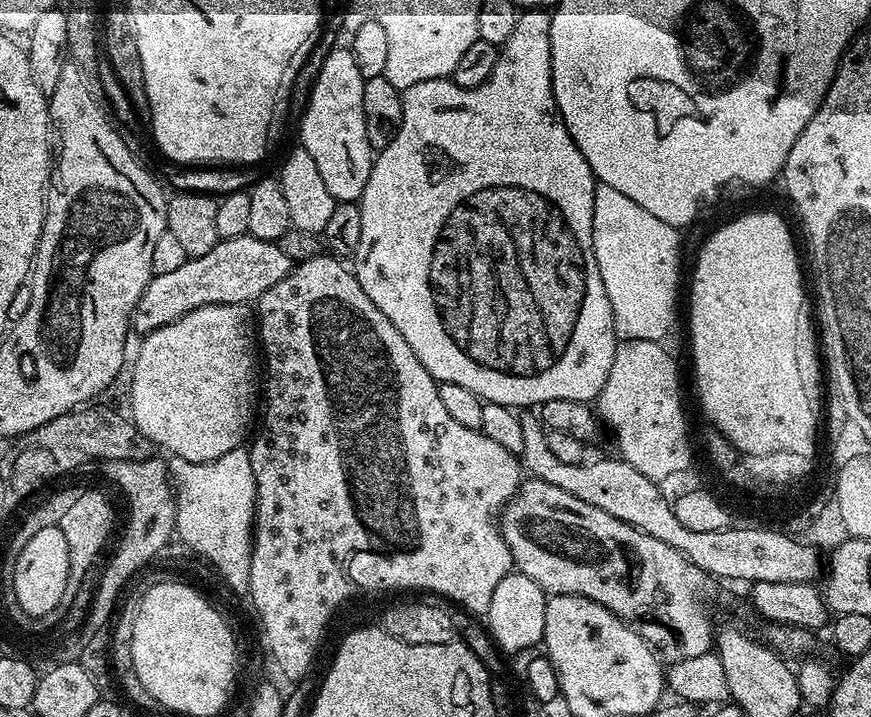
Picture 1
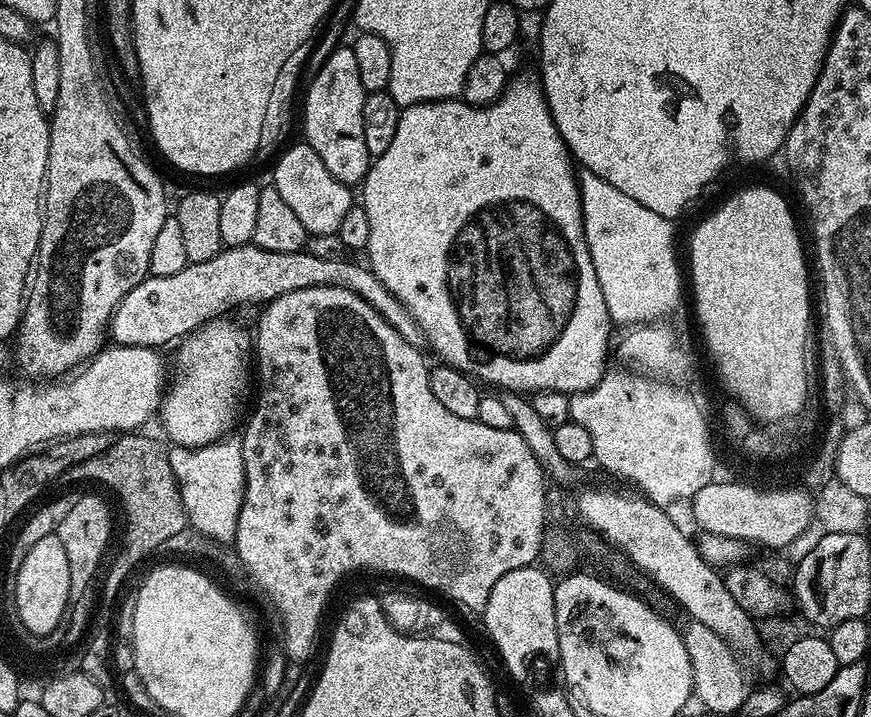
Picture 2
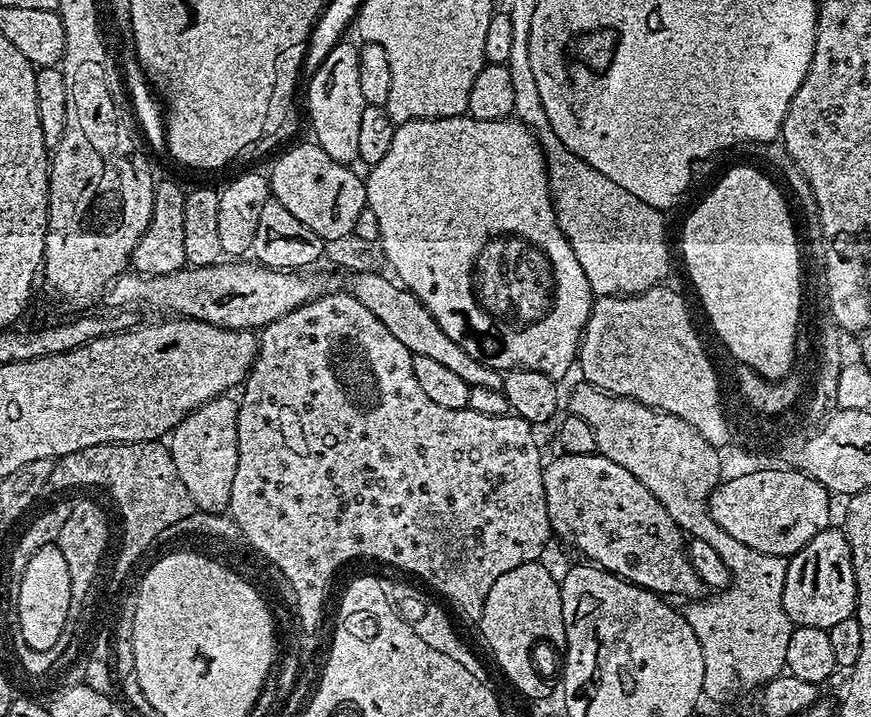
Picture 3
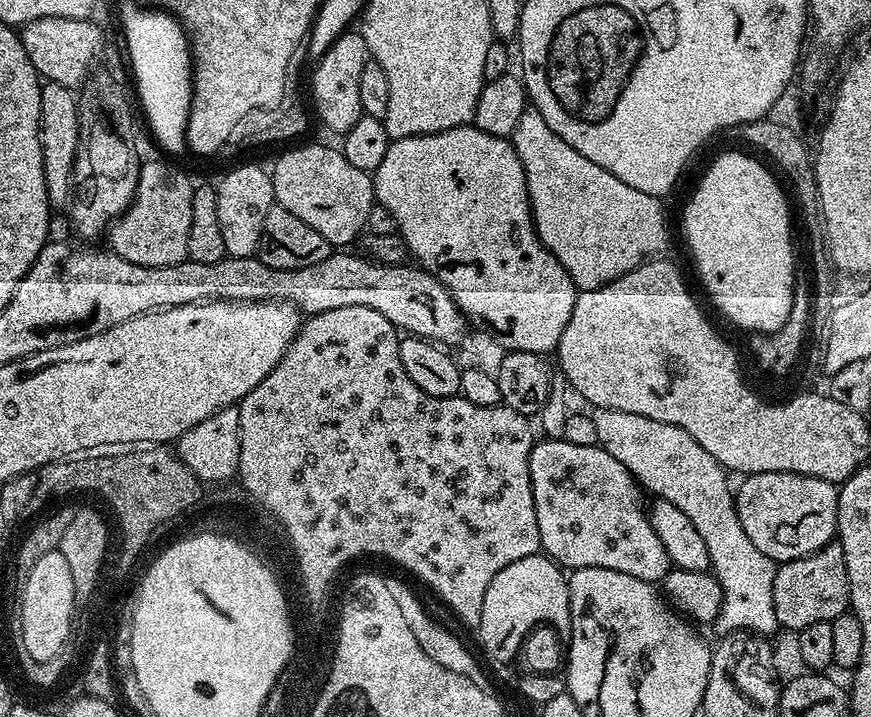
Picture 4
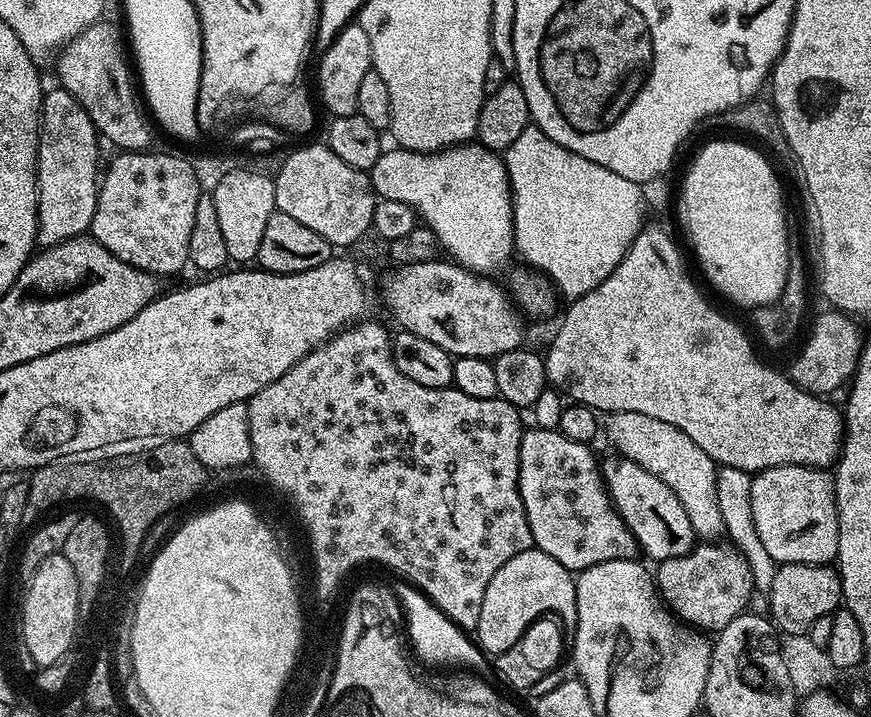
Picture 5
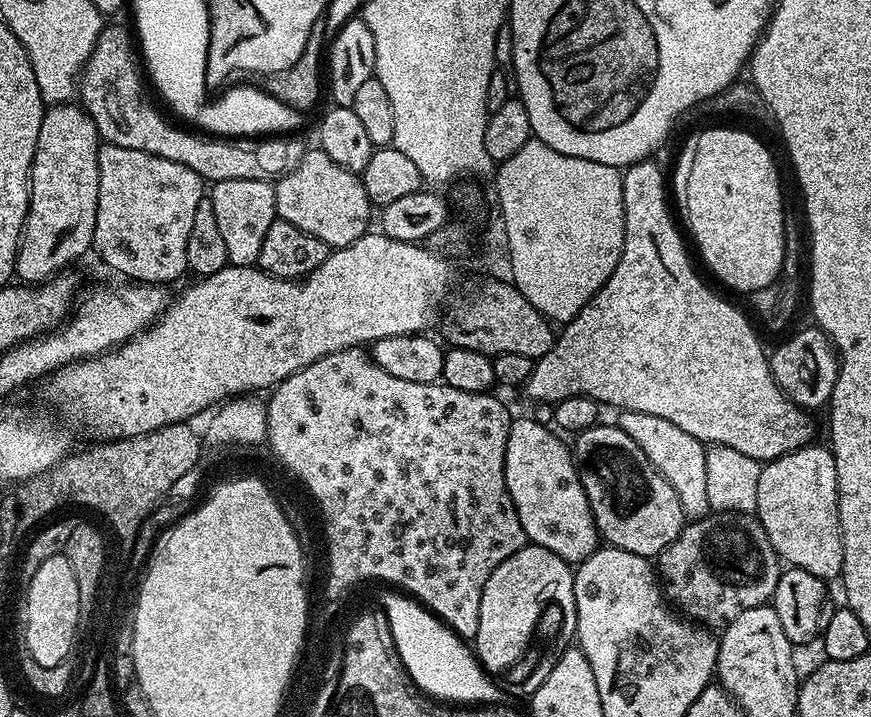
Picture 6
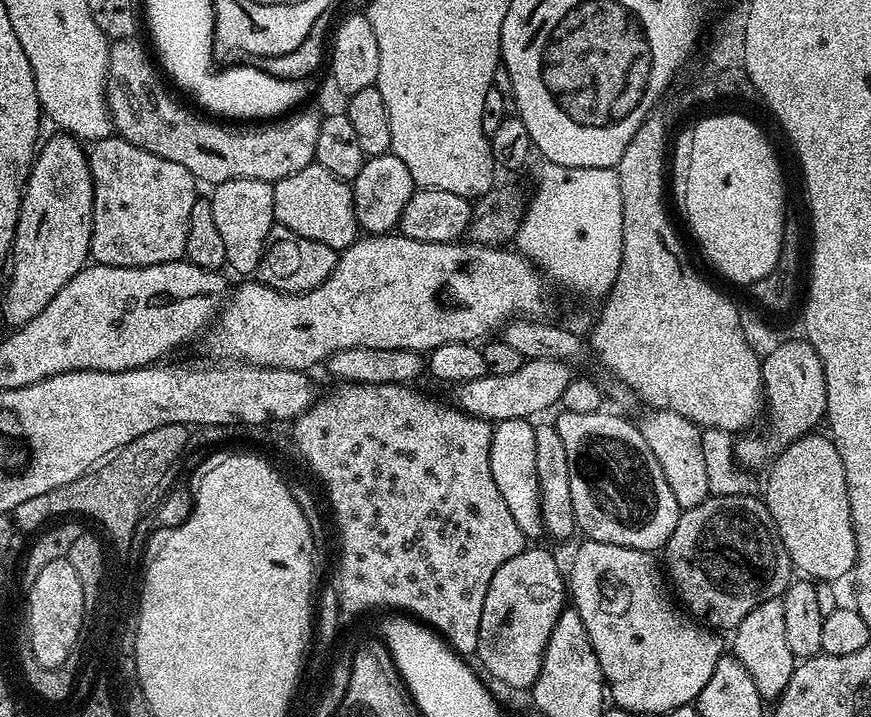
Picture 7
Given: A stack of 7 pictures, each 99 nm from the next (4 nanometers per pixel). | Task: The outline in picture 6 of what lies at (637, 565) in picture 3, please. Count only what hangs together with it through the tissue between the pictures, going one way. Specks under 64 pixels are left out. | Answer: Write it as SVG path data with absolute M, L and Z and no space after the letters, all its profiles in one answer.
M517 415L513 419L506 438L504 481L525 537L576 566L596 551L602 537L596 530L586 490L576 471L573 449L569 445L567 448L549 428L532 416Z

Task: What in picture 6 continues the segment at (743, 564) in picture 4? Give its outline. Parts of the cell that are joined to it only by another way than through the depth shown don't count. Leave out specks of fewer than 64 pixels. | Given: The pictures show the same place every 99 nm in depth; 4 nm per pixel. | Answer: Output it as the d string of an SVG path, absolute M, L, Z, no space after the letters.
M620 412L618 427L646 454L646 458L670 482L674 494L678 494L678 502L682 506L685 517L699 518L709 515L706 496L706 446L694 434L686 434L686 430L674 426L674 422L666 422L666 418L658 418L654 414L642 414L641 412Z

